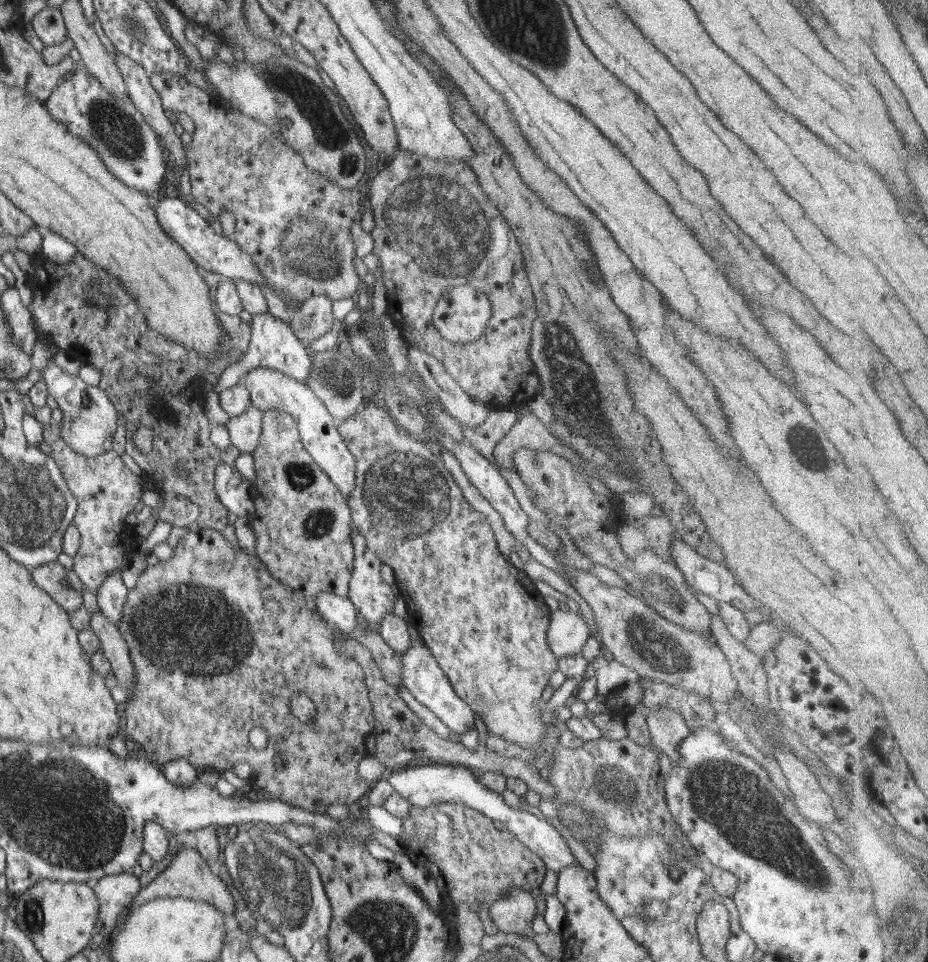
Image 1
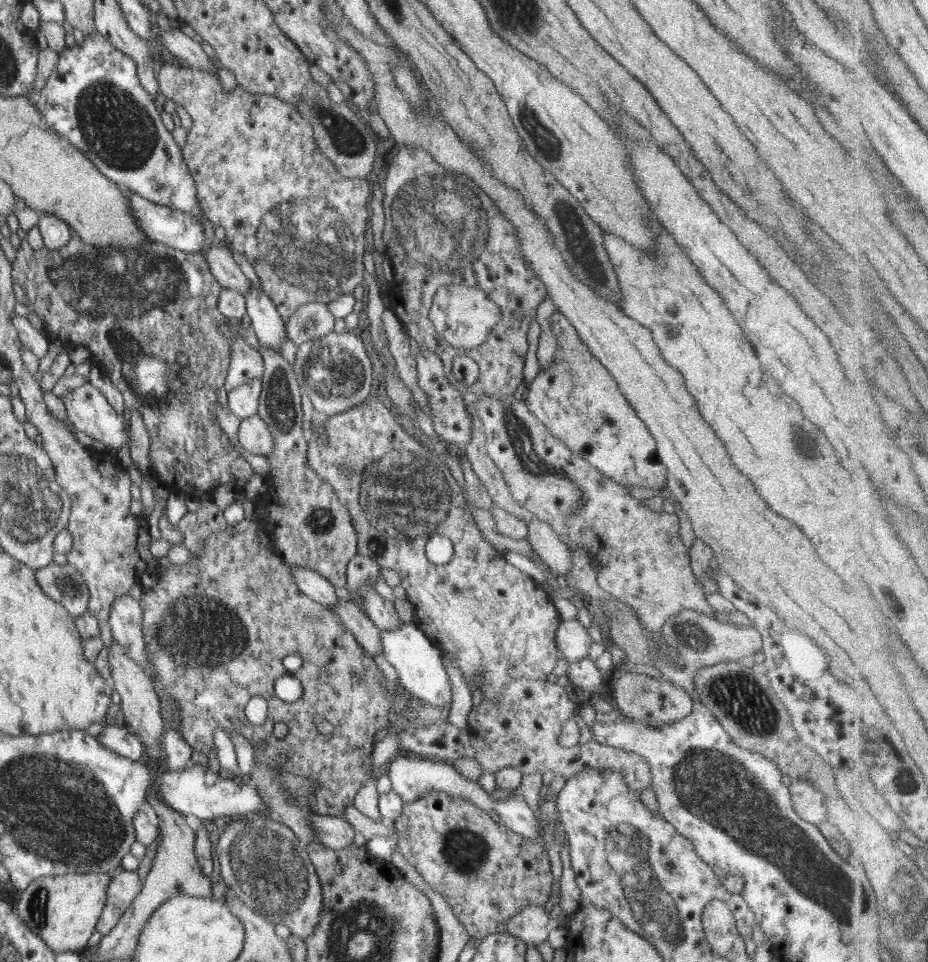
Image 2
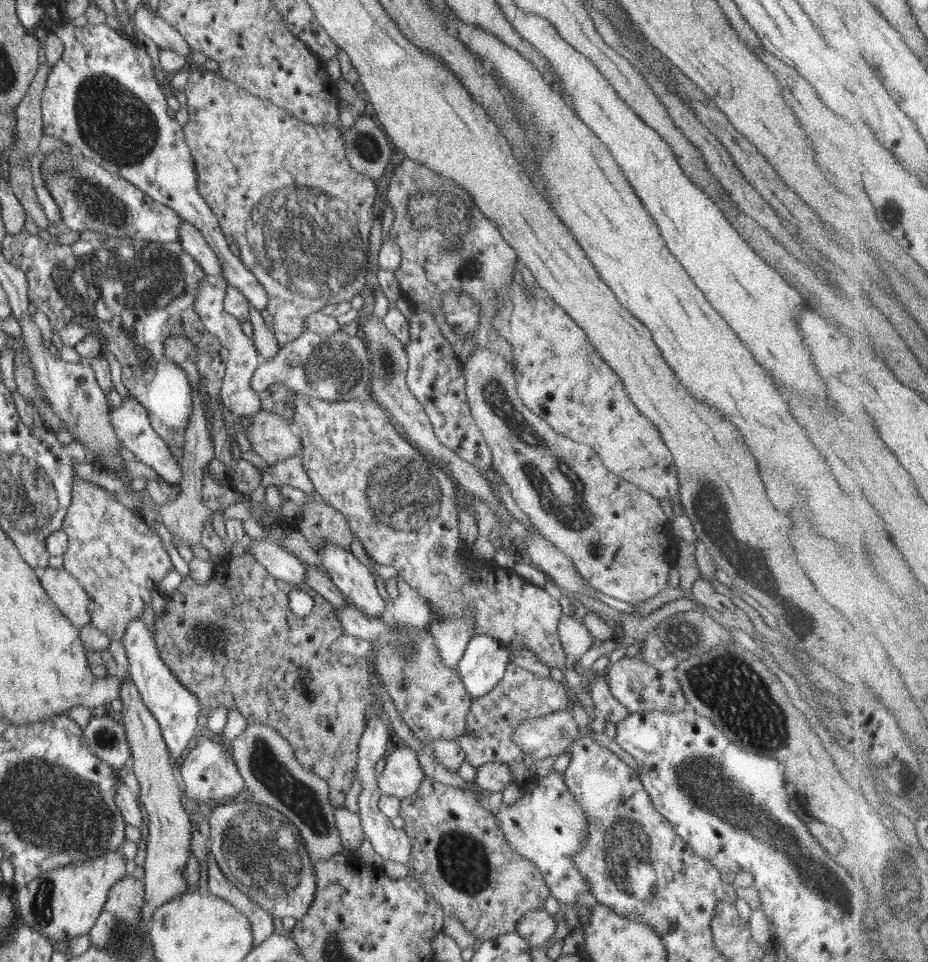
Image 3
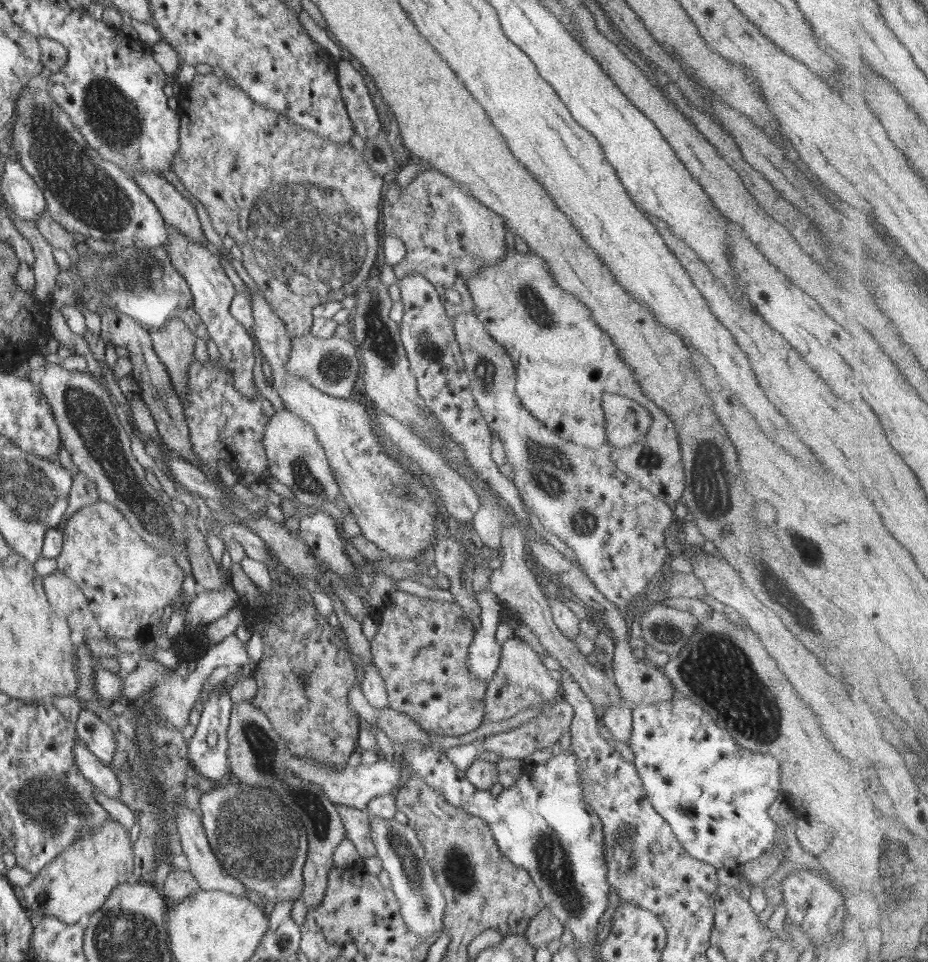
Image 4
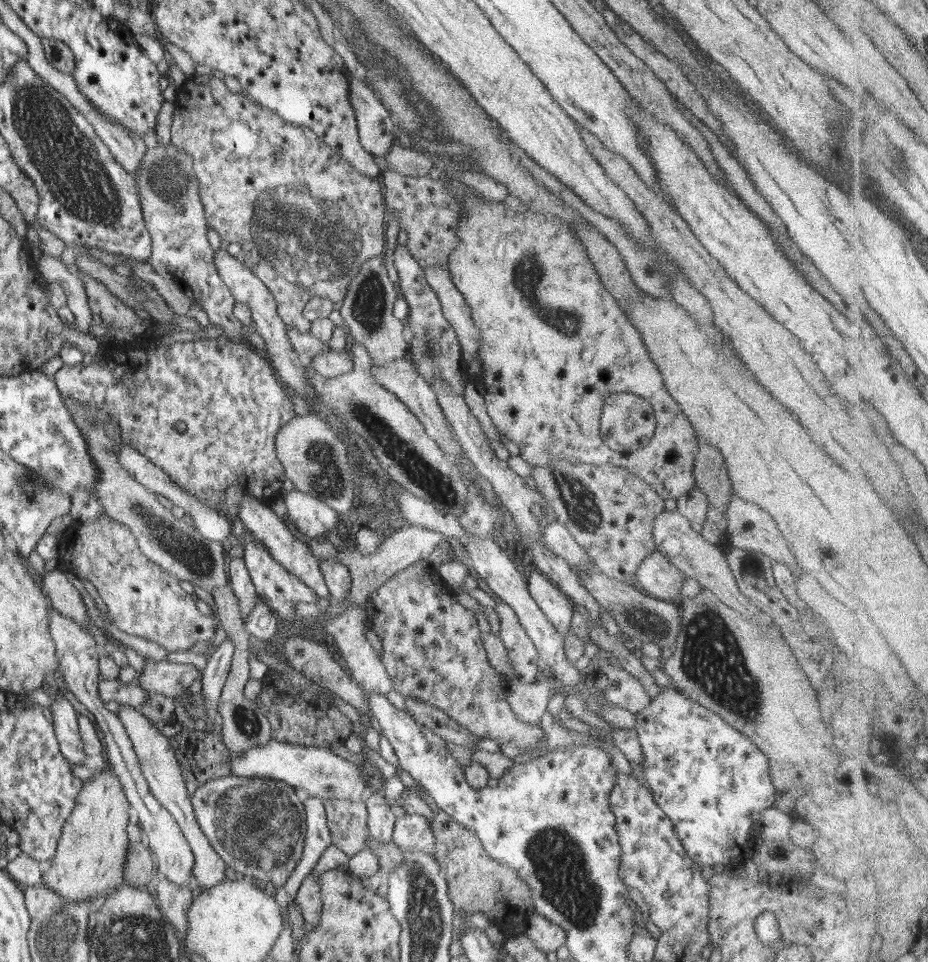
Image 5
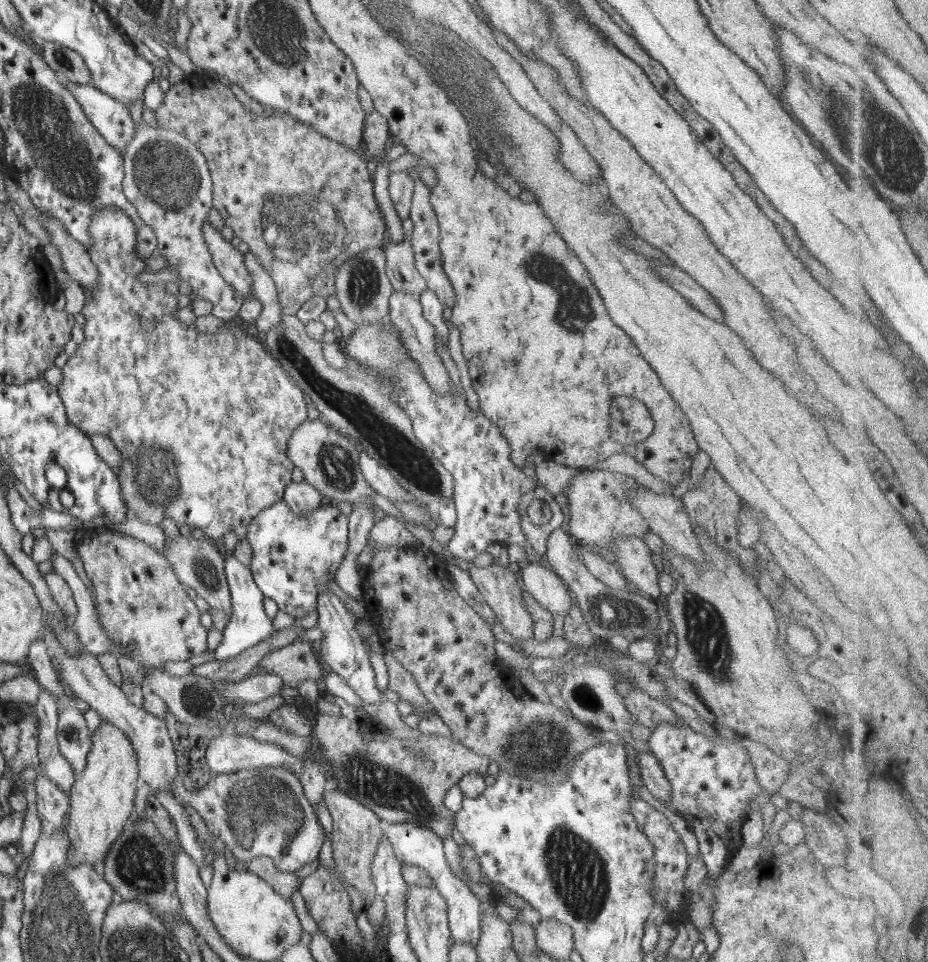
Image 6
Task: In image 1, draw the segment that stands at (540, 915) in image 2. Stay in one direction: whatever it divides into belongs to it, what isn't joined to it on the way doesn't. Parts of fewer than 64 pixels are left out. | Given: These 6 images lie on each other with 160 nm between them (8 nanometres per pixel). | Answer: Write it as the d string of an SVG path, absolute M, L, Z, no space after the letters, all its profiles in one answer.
M506 889L498 901L489 906L488 915L499 932L533 937L532 923L537 915L536 900L522 889Z

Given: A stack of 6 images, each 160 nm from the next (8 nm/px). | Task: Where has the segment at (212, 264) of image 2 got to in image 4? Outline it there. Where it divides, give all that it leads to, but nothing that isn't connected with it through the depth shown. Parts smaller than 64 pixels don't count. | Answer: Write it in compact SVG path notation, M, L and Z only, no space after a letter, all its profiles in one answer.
M134 172L138 186L152 199L168 226L176 227L192 242L204 245L205 236L200 229L196 209L176 188L154 172Z

